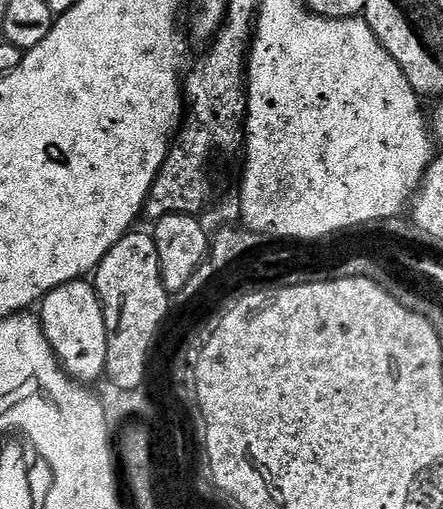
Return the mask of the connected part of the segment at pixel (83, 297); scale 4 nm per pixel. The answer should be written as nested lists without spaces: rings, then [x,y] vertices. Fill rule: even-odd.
[[[77,280],[67,282],[58,288],[50,291],[38,306],[38,317],[40,325],[44,328],[46,340],[51,344],[52,351],[56,354],[56,359],[60,361],[64,371],[71,378],[85,384],[93,384],[99,378],[105,377],[108,365],[106,364],[106,320],[104,319],[104,309],[100,306],[100,298],[96,295],[96,287],[91,281]]]

